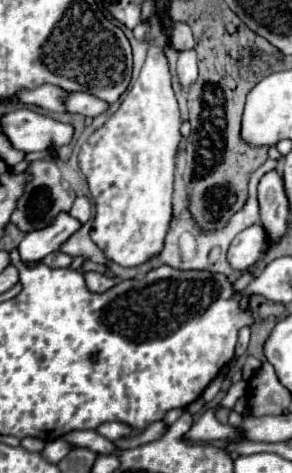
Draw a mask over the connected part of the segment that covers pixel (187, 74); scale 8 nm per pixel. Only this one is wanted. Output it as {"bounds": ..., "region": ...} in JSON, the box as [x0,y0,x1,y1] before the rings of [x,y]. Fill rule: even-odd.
{"bounds":[177,49,197,89],"region":[[[193,49],[179,55],[179,59],[177,59],[177,79],[179,79],[179,85],[183,89],[191,87],[193,81],[197,79],[197,55],[195,55]]]}

